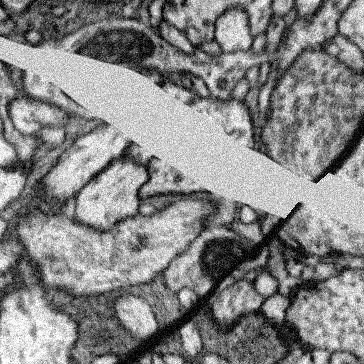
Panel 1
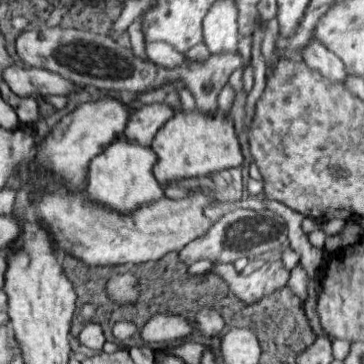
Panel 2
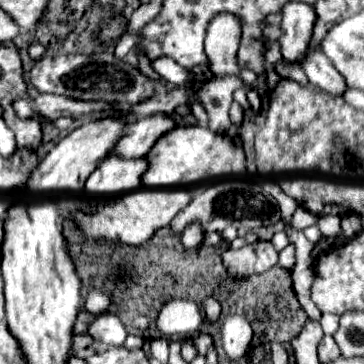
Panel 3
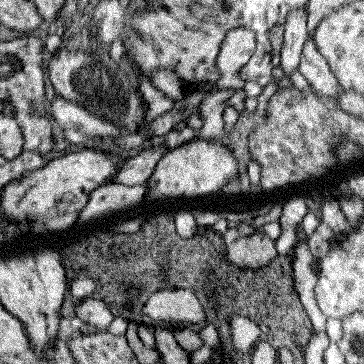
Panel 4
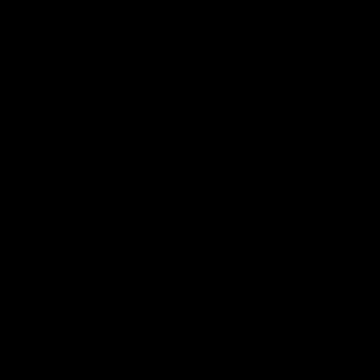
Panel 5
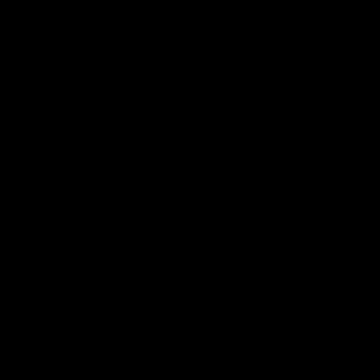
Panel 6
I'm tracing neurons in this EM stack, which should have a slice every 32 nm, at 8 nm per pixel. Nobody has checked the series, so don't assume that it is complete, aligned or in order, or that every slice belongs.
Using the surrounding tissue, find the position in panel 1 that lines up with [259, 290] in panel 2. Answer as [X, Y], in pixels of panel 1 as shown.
[230, 311]

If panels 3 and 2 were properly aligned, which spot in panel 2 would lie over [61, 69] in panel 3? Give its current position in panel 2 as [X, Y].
[49, 43]

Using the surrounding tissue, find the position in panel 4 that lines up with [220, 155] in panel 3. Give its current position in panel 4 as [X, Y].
[210, 155]

